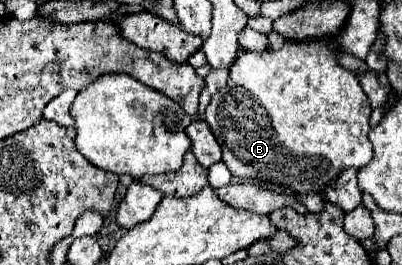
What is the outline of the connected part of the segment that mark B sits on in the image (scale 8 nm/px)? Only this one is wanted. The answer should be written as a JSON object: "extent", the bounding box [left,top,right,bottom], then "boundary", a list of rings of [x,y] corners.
{"extent":[206,40,372,194],"boundary":[[[304,40],[304,42],[284,42],[280,50],[264,50],[264,52],[244,52],[240,50],[228,76],[226,88],[216,92],[206,106],[206,122],[210,130],[214,132],[218,144],[222,146],[222,162],[228,166],[232,176],[246,178],[246,180],[258,180],[258,182],[270,182],[278,184],[282,188],[290,188],[294,194],[322,194],[326,186],[330,186],[344,170],[348,168],[362,168],[372,160],[372,144],[368,140],[370,132],[370,102],[364,94],[356,72],[346,70],[338,64],[334,48],[326,40]]]}

